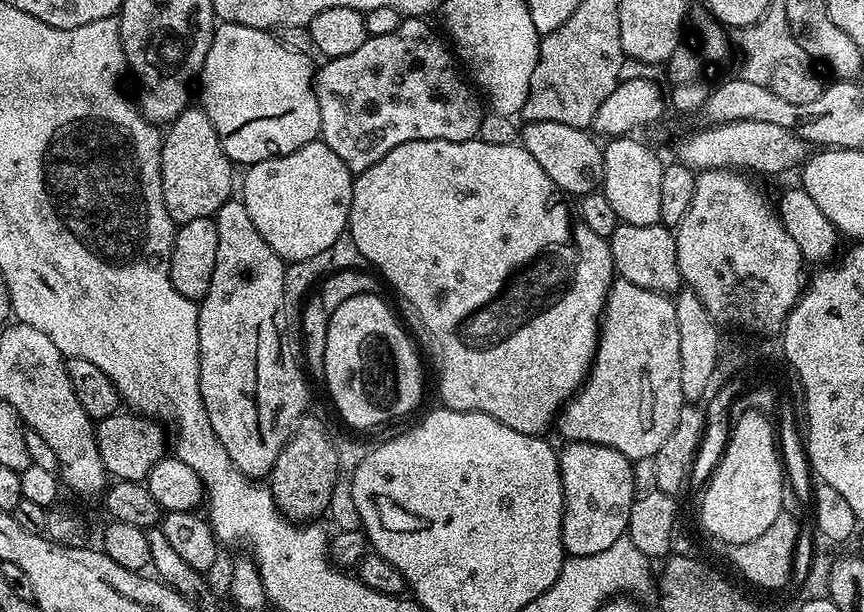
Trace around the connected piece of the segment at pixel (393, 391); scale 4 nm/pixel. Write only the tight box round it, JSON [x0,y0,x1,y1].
[322,292,424,428]

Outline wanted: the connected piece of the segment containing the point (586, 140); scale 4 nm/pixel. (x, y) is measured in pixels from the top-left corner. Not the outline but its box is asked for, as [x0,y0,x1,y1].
[519,120,604,198]

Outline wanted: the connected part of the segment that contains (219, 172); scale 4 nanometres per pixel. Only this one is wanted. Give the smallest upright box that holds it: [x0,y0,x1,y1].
[160,106,234,225]

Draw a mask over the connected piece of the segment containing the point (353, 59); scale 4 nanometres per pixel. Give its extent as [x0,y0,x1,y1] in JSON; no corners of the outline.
[315,18,481,174]

